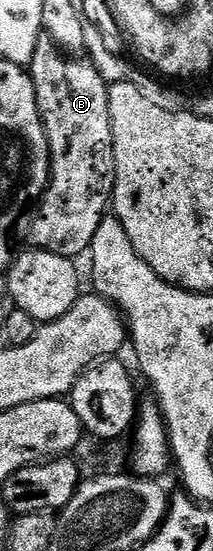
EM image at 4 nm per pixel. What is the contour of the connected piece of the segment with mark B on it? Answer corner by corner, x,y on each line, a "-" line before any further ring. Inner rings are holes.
40,37
37,44
37,52
33,56
29,67
31,79
35,81
35,95
37,96
37,104
39,111
43,117
43,124
47,127
47,139
51,142
51,169
53,171
50,184
47,186
46,192
36,207
36,212
29,224
27,234
31,236
30,242
38,250
52,250
55,254
60,254
72,260
78,259
78,254
86,255
93,244
93,236
97,236
97,228
101,224
101,220
109,210
109,174
108,171
114,167
115,153
113,152
113,128
111,127
111,117
109,116
109,84
101,76
101,72
97,70
94,62
84,60
82,62
79,56
68,56
60,51
59,47
50,38

